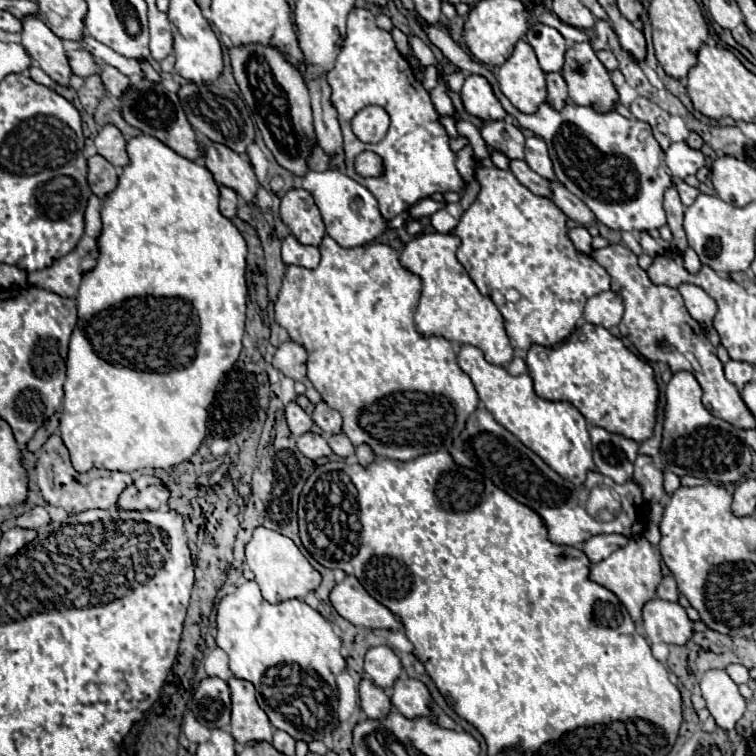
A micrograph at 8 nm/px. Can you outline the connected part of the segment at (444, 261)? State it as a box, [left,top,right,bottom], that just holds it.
[400,233,514,365]

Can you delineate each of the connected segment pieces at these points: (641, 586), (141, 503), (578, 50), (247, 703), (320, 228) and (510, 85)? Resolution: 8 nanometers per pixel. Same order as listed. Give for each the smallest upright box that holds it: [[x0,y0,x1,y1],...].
[[590,537,662,625],[118,473,170,509],[562,43,620,113],[228,679,272,745],[280,189,326,245],[500,41,546,113]]

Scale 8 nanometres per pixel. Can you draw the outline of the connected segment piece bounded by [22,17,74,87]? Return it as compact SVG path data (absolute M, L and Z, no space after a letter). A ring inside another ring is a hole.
M26 17L22 25L22 45L32 61L58 85L70 87L70 77L74 77L74 73L66 61L62 39L58 39L38 17Z

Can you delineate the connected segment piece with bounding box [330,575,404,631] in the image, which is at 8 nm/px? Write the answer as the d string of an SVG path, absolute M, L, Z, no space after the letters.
M348 575L342 583L334 587L330 593L332 607L352 625L366 627L366 629L384 629L384 631L404 631L402 621L384 605L374 601L360 585L360 581Z

